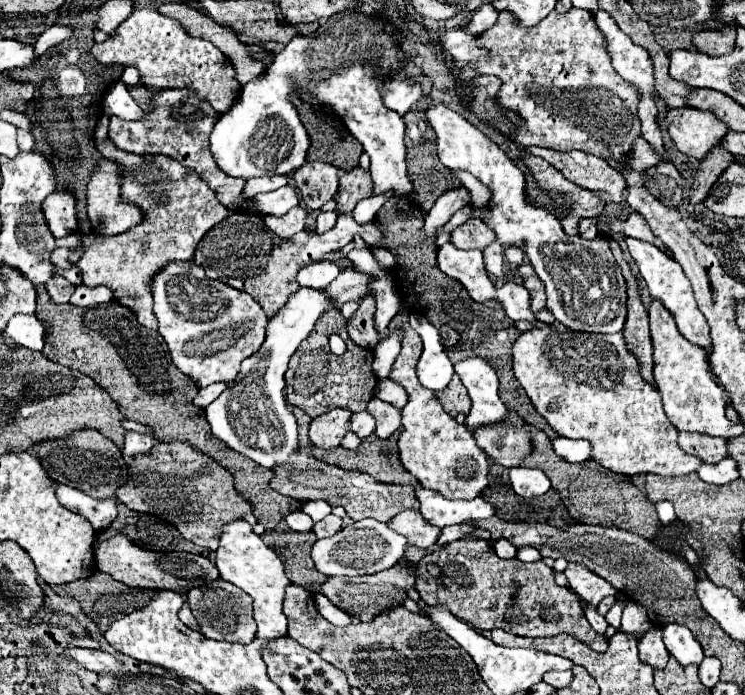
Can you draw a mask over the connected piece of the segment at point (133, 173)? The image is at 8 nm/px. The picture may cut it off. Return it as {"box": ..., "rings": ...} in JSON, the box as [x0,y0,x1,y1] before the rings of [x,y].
{"box":[78,141,228,329],"rings":[[[96,141],[96,149],[118,165],[122,177],[122,201],[138,205],[138,209],[144,213],[144,219],[122,235],[88,237],[88,249],[78,261],[82,283],[88,287],[110,287],[112,299],[122,307],[134,311],[140,325],[156,329],[152,295],[148,293],[148,281],[152,273],[168,261],[192,259],[192,253],[202,235],[216,223],[220,223],[228,215],[228,209],[216,199],[216,193],[200,179],[194,169],[180,165],[172,157],[166,157],[162,153],[126,153],[122,149],[116,149],[112,141]]]}

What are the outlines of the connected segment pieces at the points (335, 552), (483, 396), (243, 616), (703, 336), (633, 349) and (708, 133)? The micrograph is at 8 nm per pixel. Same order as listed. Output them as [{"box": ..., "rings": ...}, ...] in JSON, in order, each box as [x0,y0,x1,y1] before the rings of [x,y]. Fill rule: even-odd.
[{"box":[312,519,406,577],"rings":[[[364,519],[344,527],[332,537],[316,541],[312,547],[312,557],[314,557],[316,569],[326,577],[332,577],[332,575],[356,577],[356,575],[372,575],[394,567],[402,559],[404,549],[406,549],[404,537],[400,537],[398,533],[392,533],[392,529],[388,529],[386,523]]]},{"box":[454,357,508,427],"rings":[[[470,357],[454,365],[468,395],[472,399],[472,411],[466,417],[466,425],[480,427],[504,421],[508,409],[498,397],[498,375],[480,357]]]},{"box":[186,579,256,643],"rings":[[[224,579],[210,581],[208,587],[196,587],[186,593],[188,607],[192,609],[202,633],[210,639],[230,643],[250,643],[256,637],[256,621],[252,617],[252,599]],[[202,599],[202,601],[200,601]]]},{"box":[628,237,712,349],"rings":[[[628,237],[628,251],[630,251],[630,255],[632,255],[632,259],[634,259],[640,275],[644,277],[650,295],[652,295],[654,299],[662,301],[664,307],[674,315],[680,333],[682,333],[690,343],[700,345],[700,347],[704,347],[704,349],[710,349],[710,347],[712,347],[710,327],[708,327],[708,323],[706,323],[706,317],[700,313],[700,309],[698,309],[698,305],[696,305],[692,285],[690,285],[688,277],[684,275],[684,271],[680,269],[680,265],[678,265],[674,259],[670,259],[668,255],[664,255],[660,249],[652,247],[650,243],[640,241],[640,239]]]},{"box":[610,239,654,385],"rings":[[[610,239],[612,243],[612,253],[616,257],[616,263],[622,267],[624,279],[628,283],[628,317],[624,325],[624,339],[626,347],[632,355],[636,355],[640,363],[640,375],[644,381],[654,385],[652,379],[652,341],[650,341],[650,327],[648,327],[648,313],[642,305],[642,299],[638,295],[638,281],[630,273],[630,267],[624,259],[622,247],[616,239]]]},{"box":[666,107,728,159],"rings":[[[692,107],[668,109],[666,113],[668,133],[674,145],[690,157],[704,159],[706,153],[726,135],[728,127],[722,121],[716,121],[712,113],[704,113]]]}]

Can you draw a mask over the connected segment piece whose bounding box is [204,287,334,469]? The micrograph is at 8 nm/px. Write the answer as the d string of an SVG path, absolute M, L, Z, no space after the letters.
M304 287L290 295L288 303L268 319L266 341L262 347L242 361L242 369L236 379L222 391L216 401L204 409L212 433L220 441L266 469L284 463L290 453L298 451L298 425L296 417L286 407L284 373L288 369L290 357L294 355L296 347L308 337L316 319L332 307L332 301L328 301L320 289Z

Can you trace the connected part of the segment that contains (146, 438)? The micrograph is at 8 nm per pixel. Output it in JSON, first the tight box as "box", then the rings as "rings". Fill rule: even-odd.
{"box":[122,431,154,461],"rings":[[[126,431],[124,435],[124,447],[122,447],[122,457],[124,461],[132,461],[136,453],[148,453],[154,447],[154,437],[148,433],[136,433],[136,431]]]}

